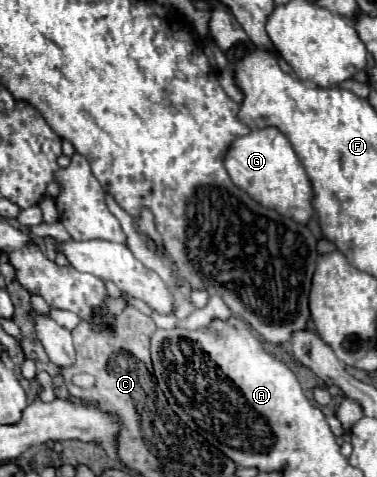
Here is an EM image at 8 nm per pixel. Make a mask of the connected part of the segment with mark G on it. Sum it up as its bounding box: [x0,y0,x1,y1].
[224,128,312,224]

